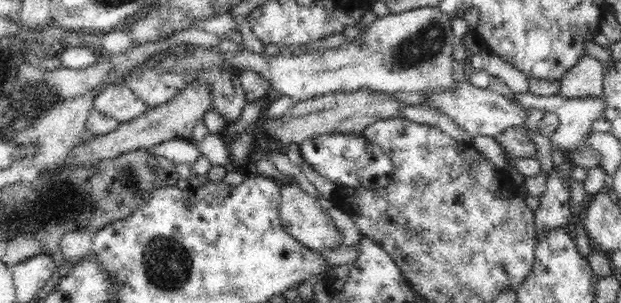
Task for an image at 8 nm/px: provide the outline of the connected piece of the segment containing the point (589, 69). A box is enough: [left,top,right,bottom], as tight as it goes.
[561,53,604,98]

